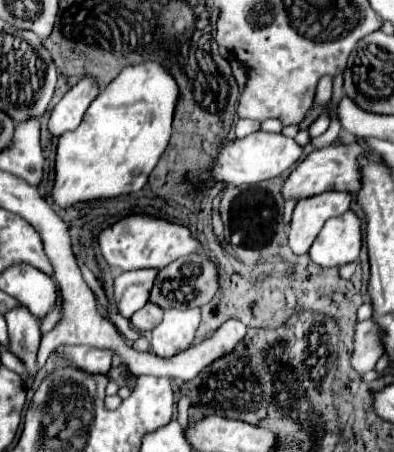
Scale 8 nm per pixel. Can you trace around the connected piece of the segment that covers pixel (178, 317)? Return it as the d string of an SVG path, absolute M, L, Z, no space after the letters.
M166 309L162 323L152 329L150 353L172 357L188 349L200 323L200 309Z

